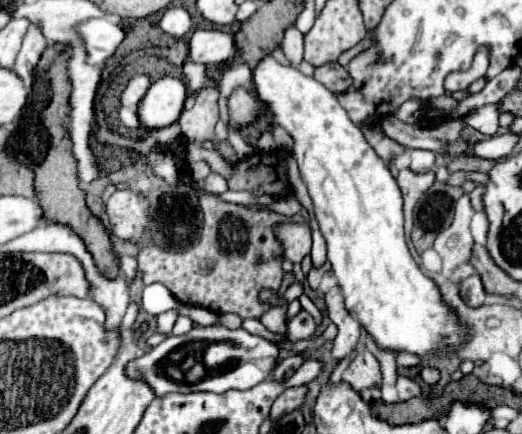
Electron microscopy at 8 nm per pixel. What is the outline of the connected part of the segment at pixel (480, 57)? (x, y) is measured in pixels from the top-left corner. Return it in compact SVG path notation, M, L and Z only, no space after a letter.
M480 48L480 52L474 58L472 68L468 72L456 72L456 74L452 74L450 80L446 80L446 82L474 82L474 80L478 80L478 78L484 76L486 68L488 68L488 52L486 52L486 48Z

